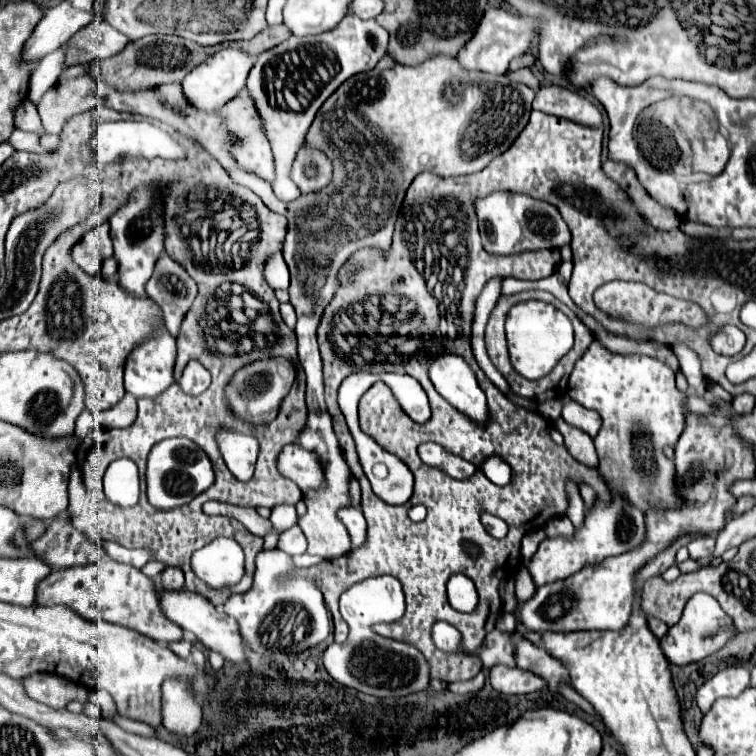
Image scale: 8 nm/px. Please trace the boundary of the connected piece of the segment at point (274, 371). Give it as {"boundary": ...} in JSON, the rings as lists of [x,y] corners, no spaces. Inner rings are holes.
{"boundary":[[[283,357],[257,359],[251,365],[239,369],[231,377],[231,383],[227,383],[227,387],[225,387],[225,399],[227,399],[231,413],[237,419],[243,419],[251,425],[263,425],[277,417],[279,405],[287,397],[293,381],[295,381],[295,369],[293,369],[291,361],[287,361]]]}

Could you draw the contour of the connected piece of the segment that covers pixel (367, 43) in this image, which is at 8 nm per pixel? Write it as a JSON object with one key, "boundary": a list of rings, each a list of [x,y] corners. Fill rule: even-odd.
{"boundary":[[[347,15],[333,31],[321,33],[319,37],[289,37],[257,57],[253,71],[247,77],[247,93],[251,95],[255,109],[259,109],[259,119],[263,119],[263,131],[273,149],[275,169],[291,169],[291,163],[303,145],[305,133],[311,127],[315,113],[323,105],[323,101],[349,77],[371,71],[371,67],[375,67],[377,61],[387,55],[387,43],[389,33],[383,31],[383,27],[375,19],[363,21]],[[287,91],[291,91],[299,101],[299,111],[293,111],[287,105]]]}

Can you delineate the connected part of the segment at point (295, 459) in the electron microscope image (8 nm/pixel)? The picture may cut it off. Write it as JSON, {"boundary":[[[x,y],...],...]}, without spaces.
{"boundary":[[[297,445],[283,447],[283,451],[279,453],[279,459],[277,459],[277,467],[281,469],[281,473],[285,477],[295,481],[299,485],[299,489],[321,487],[325,481],[315,455],[311,455],[309,451],[301,449]]]}

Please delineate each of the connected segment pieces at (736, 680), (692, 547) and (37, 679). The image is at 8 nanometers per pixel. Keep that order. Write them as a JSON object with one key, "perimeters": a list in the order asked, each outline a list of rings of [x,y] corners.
{"perimeters":[[[[731,667],[725,671],[719,671],[715,677],[711,677],[707,683],[703,683],[697,689],[695,701],[701,713],[707,713],[711,705],[721,697],[735,697],[741,691],[749,687],[749,671],[741,667]]],[[[703,537],[703,539],[695,539],[687,545],[691,559],[699,559],[699,557],[707,557],[713,553],[715,549],[715,537]]],[[[51,673],[29,675],[23,679],[23,685],[31,699],[53,709],[63,709],[69,701],[79,701],[81,695],[87,695],[87,691],[81,685],[75,685]]]]}

